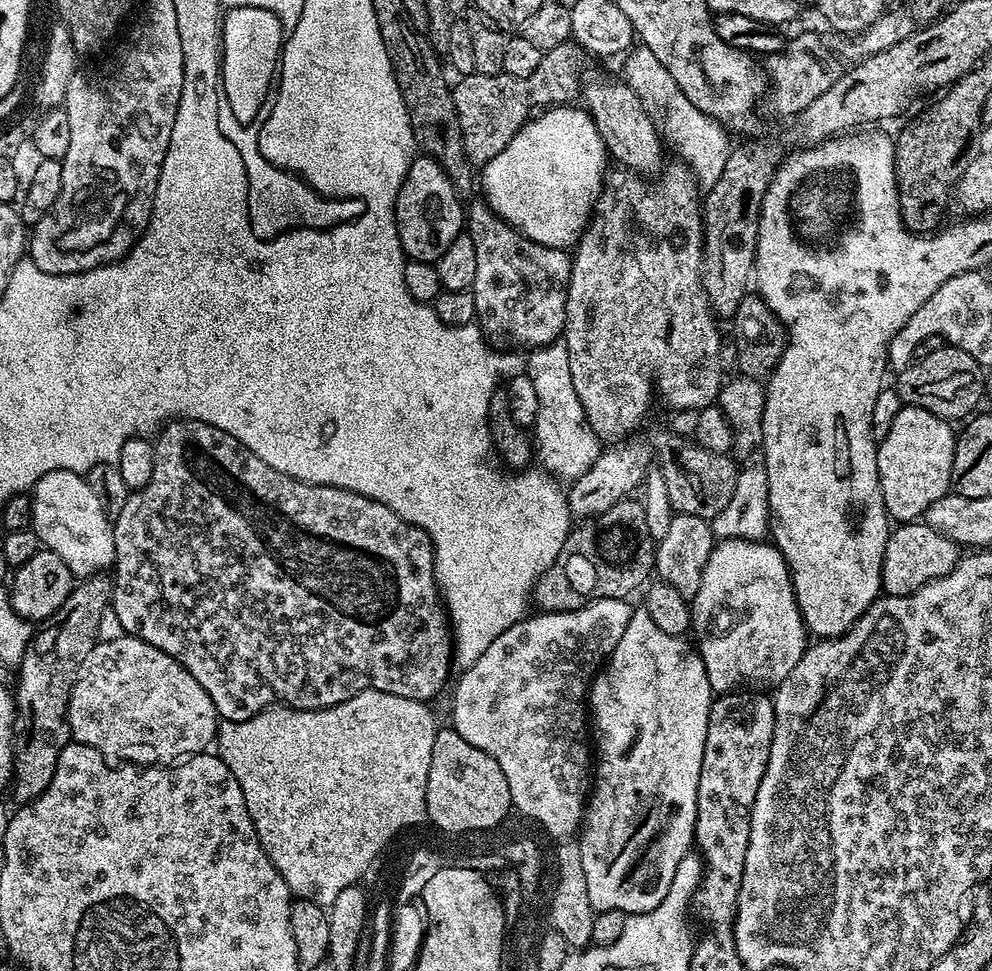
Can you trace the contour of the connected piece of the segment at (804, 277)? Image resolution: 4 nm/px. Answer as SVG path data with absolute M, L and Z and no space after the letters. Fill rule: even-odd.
M868 132L865 136L852 136L856 134L844 134L839 138L829 139L827 142L821 143L817 152L796 152L793 156L788 156L772 173L772 179L768 181L768 189L764 195L764 210L760 218L758 226L758 234L756 235L756 262L754 265L755 283L760 283L758 288L759 295L764 297L764 301L770 306L770 310L779 318L780 323L784 325L786 333L786 343L784 345L784 353L782 358L776 364L776 369L770 373L770 379L766 384L768 397L766 398L766 406L764 407L764 443L762 445L762 456L764 452L764 460L762 466L768 475L768 510L770 513L770 540L780 549L784 555L784 560L788 564L788 570L792 577L792 589L796 591L796 601L800 607L800 613L804 619L804 626L809 633L816 638L831 638L841 636L850 626L854 626L854 622L858 622L858 618L862 618L864 611L870 607L875 600L881 595L882 585L880 583L880 574L882 570L882 558L884 557L884 547L888 541L888 533L890 531L890 517L886 509L884 509L884 499L882 498L882 490L880 489L880 475L878 474L878 458L876 457L877 443L870 440L870 414L874 410L874 398L878 391L878 383L886 373L886 361L888 359L888 343L894 338L894 334L898 330L902 330L902 326L906 326L906 322L910 322L910 314L914 314L914 310L918 306L922 306L922 302L926 298L930 298L930 294L934 294L934 290L938 290L938 286L942 286L942 282L946 282L952 276L956 276L959 272L965 271L969 267L968 256L964 251L968 248L968 240L964 236L936 236L937 234L910 234L908 229L904 227L904 219L900 217L900 189L894 186L894 165L896 163L896 150L891 139L883 140L876 132ZM836 175L840 180L812 180L815 176L832 176Z

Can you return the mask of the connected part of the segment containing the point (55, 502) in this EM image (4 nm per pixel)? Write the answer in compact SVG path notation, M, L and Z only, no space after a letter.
M54 470L37 482L36 487L31 489L31 496L31 531L35 532L47 551L58 554L58 558L66 562L73 577L98 576L115 565L113 521L105 512L98 494L81 473Z

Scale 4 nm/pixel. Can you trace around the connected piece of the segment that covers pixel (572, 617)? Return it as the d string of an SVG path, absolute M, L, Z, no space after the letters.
M606 598L569 612L529 615L498 634L483 654L461 671L464 673L456 689L455 684L451 689L451 727L462 734L470 746L486 750L486 754L502 766L502 774L506 774L506 782L510 786L513 809L529 816L534 823L541 824L550 835L562 836L558 838L571 837L581 827L586 811L584 783L590 780L590 732L586 727L586 701L598 669L607 661L614 646L618 646L626 630L626 622L630 622L633 605L628 603L627 599Z

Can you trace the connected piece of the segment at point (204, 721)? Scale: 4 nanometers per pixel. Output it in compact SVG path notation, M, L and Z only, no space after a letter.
M125 634L118 638L117 641L99 641L92 647L92 653L84 659L84 665L78 670L76 680L72 683L72 693L68 699L68 730L71 739L78 744L89 744L92 748L98 748L105 753L117 756L120 762L136 762L139 756L145 756L145 761L156 762L161 756L161 761L168 762L173 758L187 758L193 754L199 754L209 747L215 741L218 731L218 717L216 707L210 698L210 694L206 692L198 682L198 678L191 676L180 663L174 658L170 658L170 654L166 654L162 650L158 650L154 646L150 646L146 642L142 642L136 636Z

